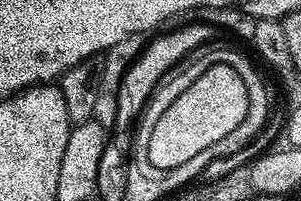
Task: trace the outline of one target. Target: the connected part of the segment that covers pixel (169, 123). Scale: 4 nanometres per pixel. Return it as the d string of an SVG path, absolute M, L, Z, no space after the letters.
M213 64L205 68L205 72L201 72L201 76L197 76L197 80L193 80L193 84L189 84L185 92L161 112L161 120L157 120L153 136L149 136L146 165L152 171L172 172L198 153L209 151L219 140L229 136L233 128L242 127L247 122L245 112L249 108L250 96L241 76L237 76L229 64Z

